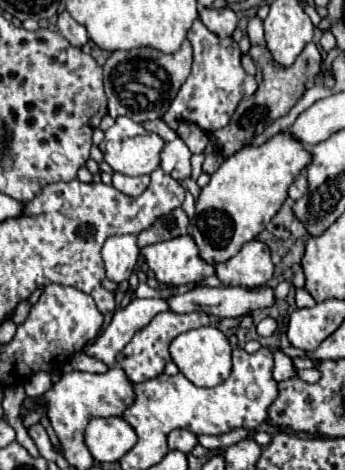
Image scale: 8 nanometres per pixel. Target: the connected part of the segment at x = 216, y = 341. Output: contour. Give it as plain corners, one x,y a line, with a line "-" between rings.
199,327
199,329
191,329
187,333
181,333
179,337
173,339
171,343
171,357
177,363
179,371
197,387
215,387
219,383
223,383
229,375
231,375
231,343
229,339
223,335
223,331
219,331
217,327

